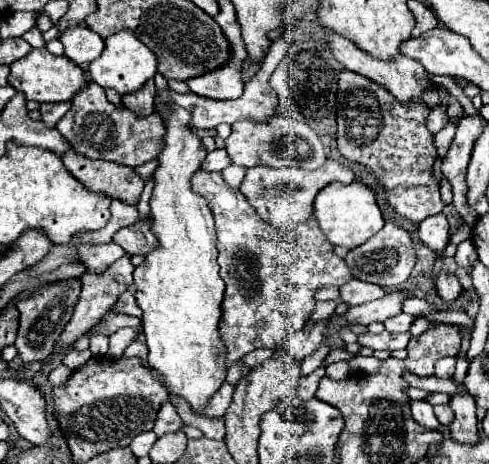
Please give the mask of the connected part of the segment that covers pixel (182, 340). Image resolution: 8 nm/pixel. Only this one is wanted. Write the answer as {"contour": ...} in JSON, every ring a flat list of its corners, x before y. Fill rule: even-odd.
{"contour":[[176,107,166,125,166,145,164,151,158,155,158,169,154,171,154,193,150,199,152,209,152,229,160,241,160,247,148,253,144,265,134,269,134,287,136,287,136,301,144,311,144,335,148,345,148,363,152,369,158,371,166,391,170,395,182,397,194,415,202,415,212,395,224,385,228,365,224,361,224,339,220,335,222,323,222,301,224,301,224,281,218,275,218,249,216,249,216,231,214,219,208,209,204,197,192,191,190,177,194,171,200,169,200,163,206,157,206,151,200,139,188,129,190,113]]}

